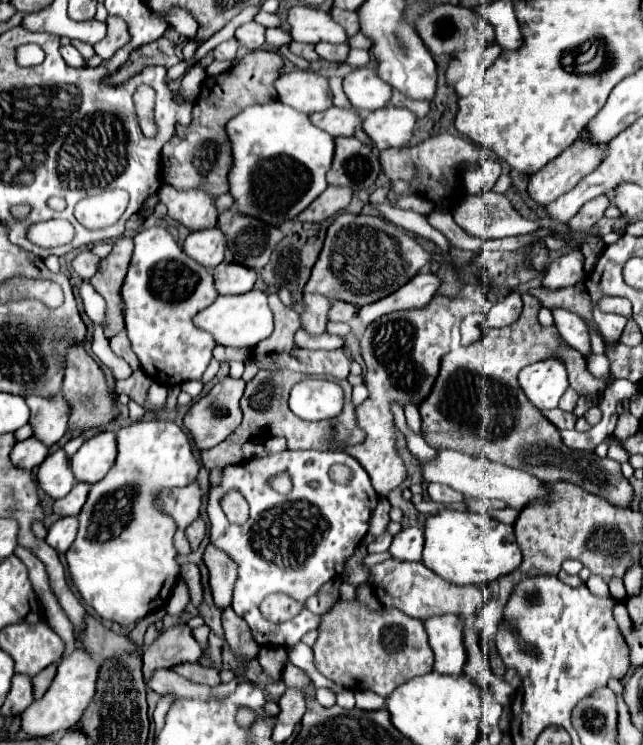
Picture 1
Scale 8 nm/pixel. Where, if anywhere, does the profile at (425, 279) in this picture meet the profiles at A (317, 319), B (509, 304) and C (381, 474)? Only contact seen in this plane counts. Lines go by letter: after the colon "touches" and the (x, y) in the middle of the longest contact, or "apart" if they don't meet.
A: apart
B: apart
C: touches (398, 309)

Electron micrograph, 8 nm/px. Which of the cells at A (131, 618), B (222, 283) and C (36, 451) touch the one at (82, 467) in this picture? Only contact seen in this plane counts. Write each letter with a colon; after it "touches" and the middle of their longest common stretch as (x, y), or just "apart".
A: touches (113, 462)
B: apart
C: apart

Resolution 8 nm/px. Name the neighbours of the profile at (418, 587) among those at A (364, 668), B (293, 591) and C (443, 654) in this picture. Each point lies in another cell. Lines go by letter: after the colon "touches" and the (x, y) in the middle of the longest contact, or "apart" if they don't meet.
A: touches (402, 611)
B: apart
C: touches (443, 614)

